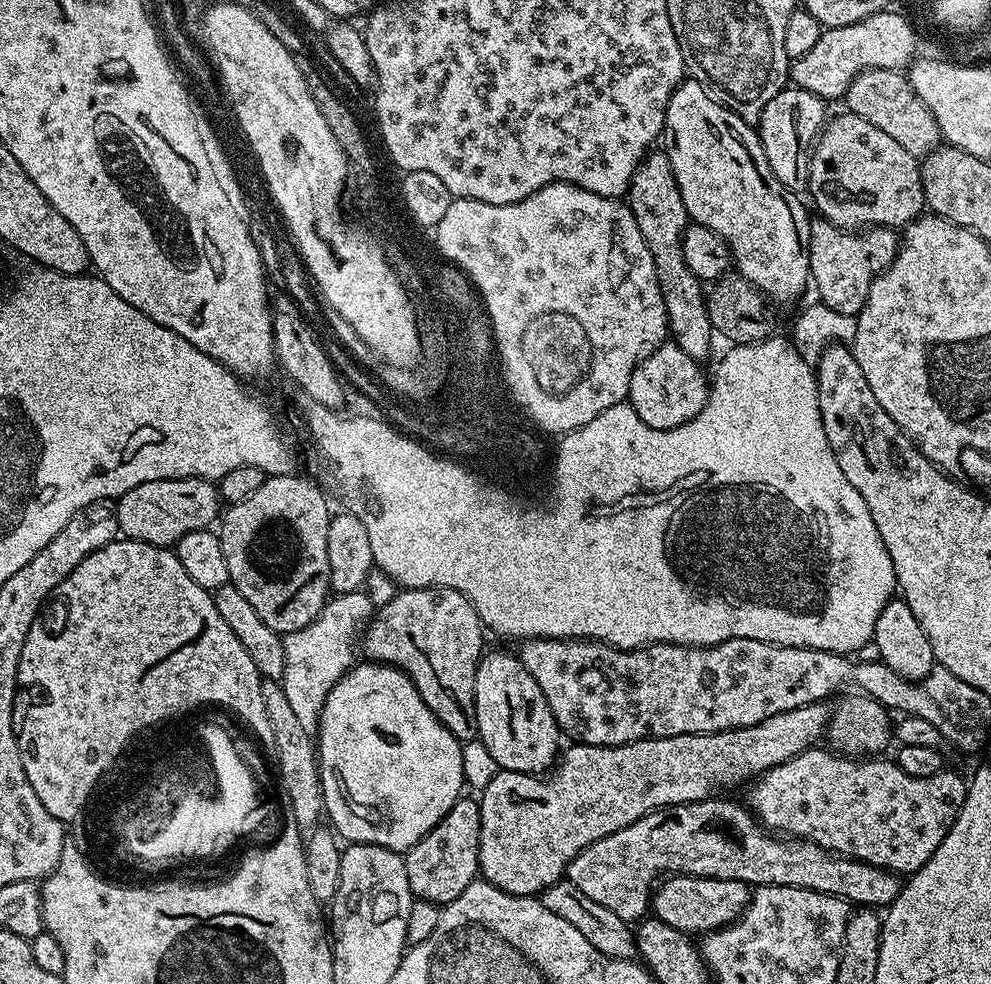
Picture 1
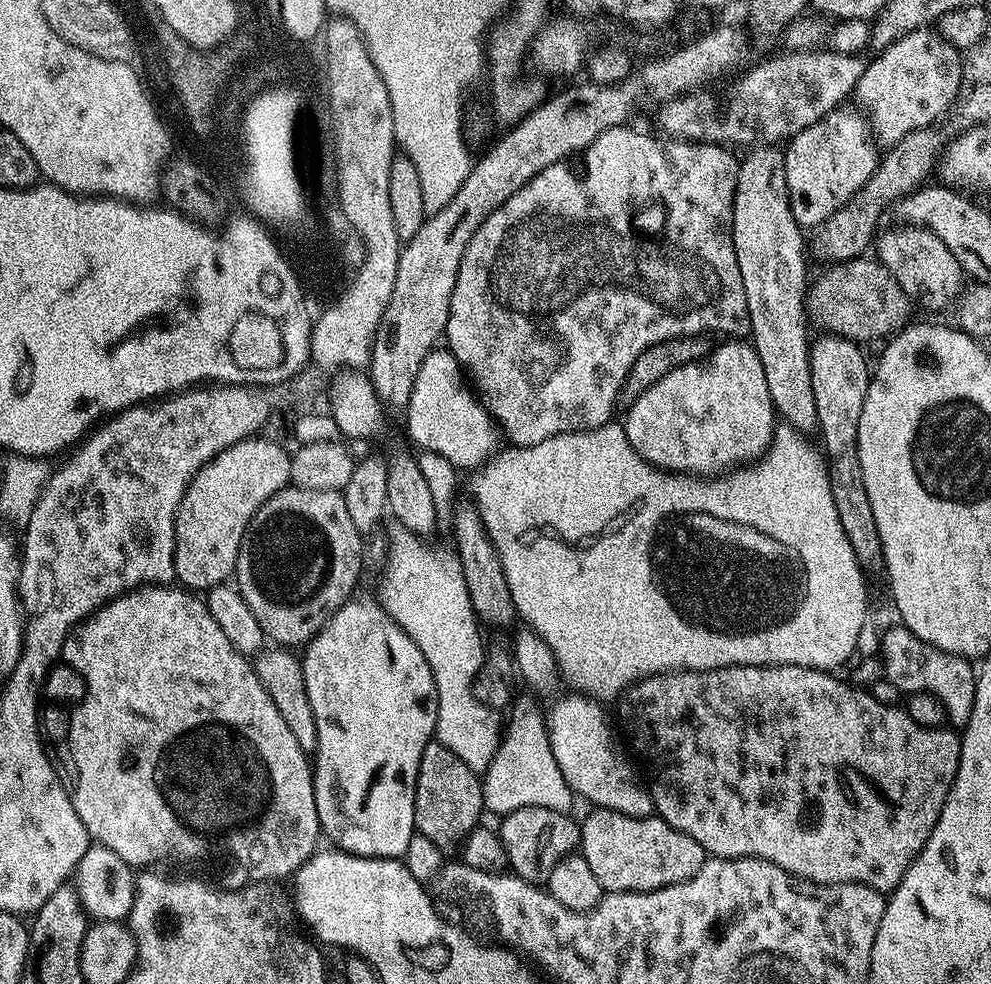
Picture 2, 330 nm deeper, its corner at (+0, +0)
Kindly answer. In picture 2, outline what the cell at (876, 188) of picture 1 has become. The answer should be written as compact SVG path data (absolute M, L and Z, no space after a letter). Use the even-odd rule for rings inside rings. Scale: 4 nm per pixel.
M896 227L900 228L893 232L881 231L875 241L874 252L880 263L886 266L886 270L890 270L890 274L894 274L898 286L902 286L909 300L919 307L921 304L932 312L940 312L948 307L951 309L966 287L966 274L960 269L958 258L946 250L946 242L942 242L938 234L925 228Z

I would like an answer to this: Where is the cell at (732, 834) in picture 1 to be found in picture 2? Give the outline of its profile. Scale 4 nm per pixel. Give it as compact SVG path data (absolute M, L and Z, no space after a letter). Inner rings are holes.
M522 806L522 810L514 810L508 813L498 824L500 841L506 850L508 868L515 875L521 876L523 880L528 880L532 884L540 884L547 881L550 870L554 870L554 866L558 866L561 858L575 853L579 849L580 824L577 821L572 821L572 818L567 812L555 812L538 806Z

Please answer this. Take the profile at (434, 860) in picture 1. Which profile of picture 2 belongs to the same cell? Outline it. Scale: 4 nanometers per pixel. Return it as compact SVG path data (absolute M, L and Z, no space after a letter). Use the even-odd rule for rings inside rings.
M433 739L425 744L422 758L416 765L414 790L414 822L416 832L425 835L443 850L459 845L481 823L484 807L484 785L481 777L454 750L446 750L440 741Z

